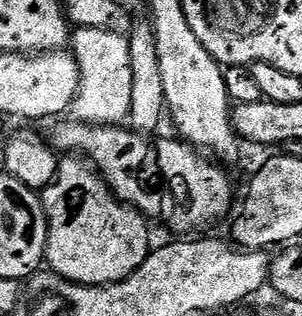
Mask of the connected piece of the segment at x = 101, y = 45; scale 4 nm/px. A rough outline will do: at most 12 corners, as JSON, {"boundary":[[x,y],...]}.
{"boundary":[[106,29],[70,35],[80,84],[70,111],[97,127],[130,113],[130,45]]}

